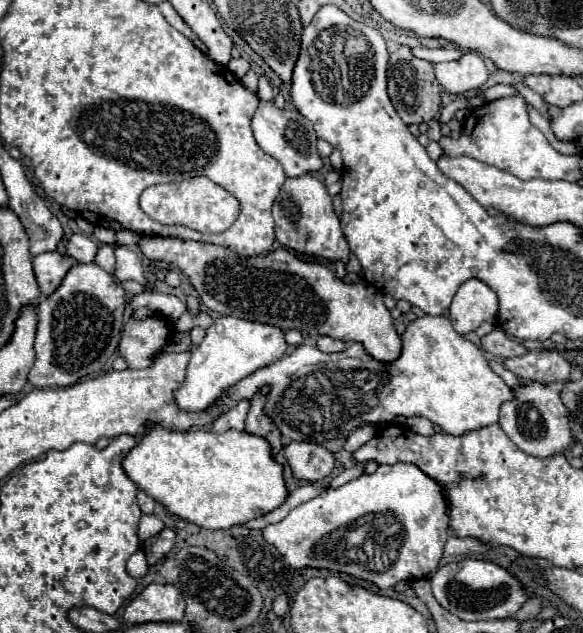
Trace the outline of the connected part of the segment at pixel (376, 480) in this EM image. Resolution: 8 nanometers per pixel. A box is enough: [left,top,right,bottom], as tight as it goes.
[262,465,448,589]

